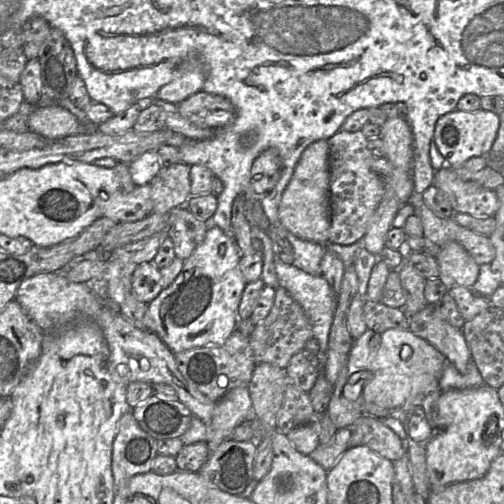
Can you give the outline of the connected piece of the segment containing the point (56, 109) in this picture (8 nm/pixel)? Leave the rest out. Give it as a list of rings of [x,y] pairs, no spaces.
[[[60,106],[37,107],[29,116],[28,127],[30,131],[50,139],[89,131],[75,115]]]

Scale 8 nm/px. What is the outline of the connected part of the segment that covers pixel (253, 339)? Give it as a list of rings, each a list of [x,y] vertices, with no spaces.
[[[278,285],[275,289],[272,308],[262,321],[253,326],[249,334],[249,342],[257,363],[269,363],[286,371],[292,356],[306,349],[305,344],[313,338],[313,331],[302,306],[285,288]]]

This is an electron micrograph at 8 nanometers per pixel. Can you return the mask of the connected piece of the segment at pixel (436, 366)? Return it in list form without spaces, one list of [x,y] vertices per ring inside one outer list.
[[[367,329],[353,341],[347,368],[351,374],[350,384],[364,380],[362,396],[365,402],[388,410],[400,410],[410,397],[439,387],[445,362],[441,352],[410,329],[383,332]]]

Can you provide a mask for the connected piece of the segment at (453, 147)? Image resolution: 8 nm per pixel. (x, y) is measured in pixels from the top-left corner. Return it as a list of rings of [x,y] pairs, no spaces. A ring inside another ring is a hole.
[[[454,110],[438,118],[432,140],[449,167],[459,167],[472,157],[486,156],[492,149],[499,129],[499,115],[492,111],[466,112]]]

